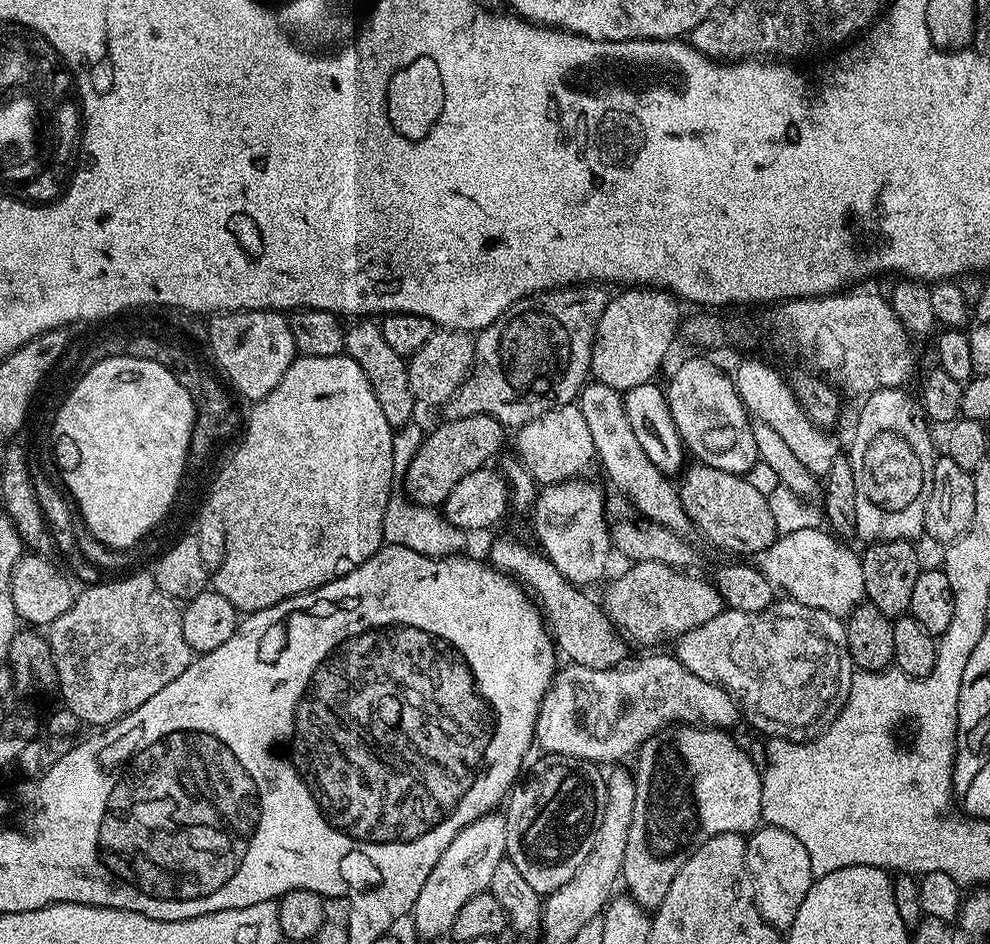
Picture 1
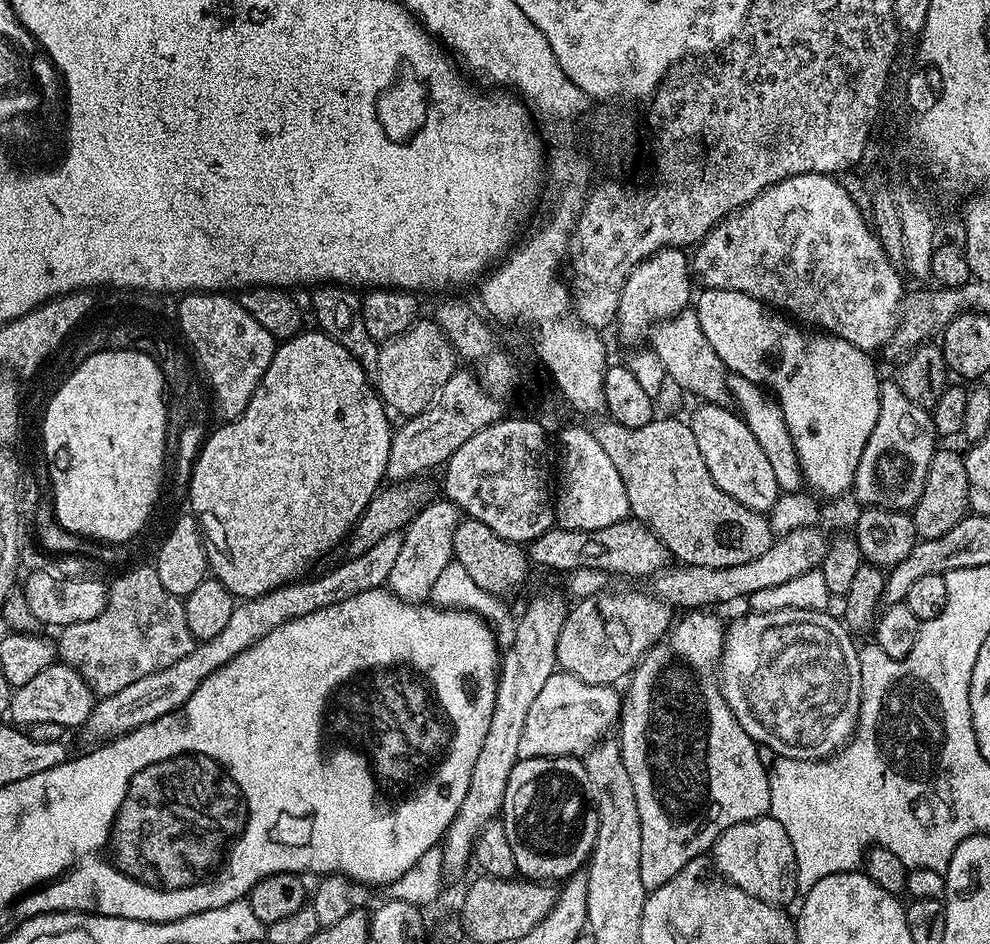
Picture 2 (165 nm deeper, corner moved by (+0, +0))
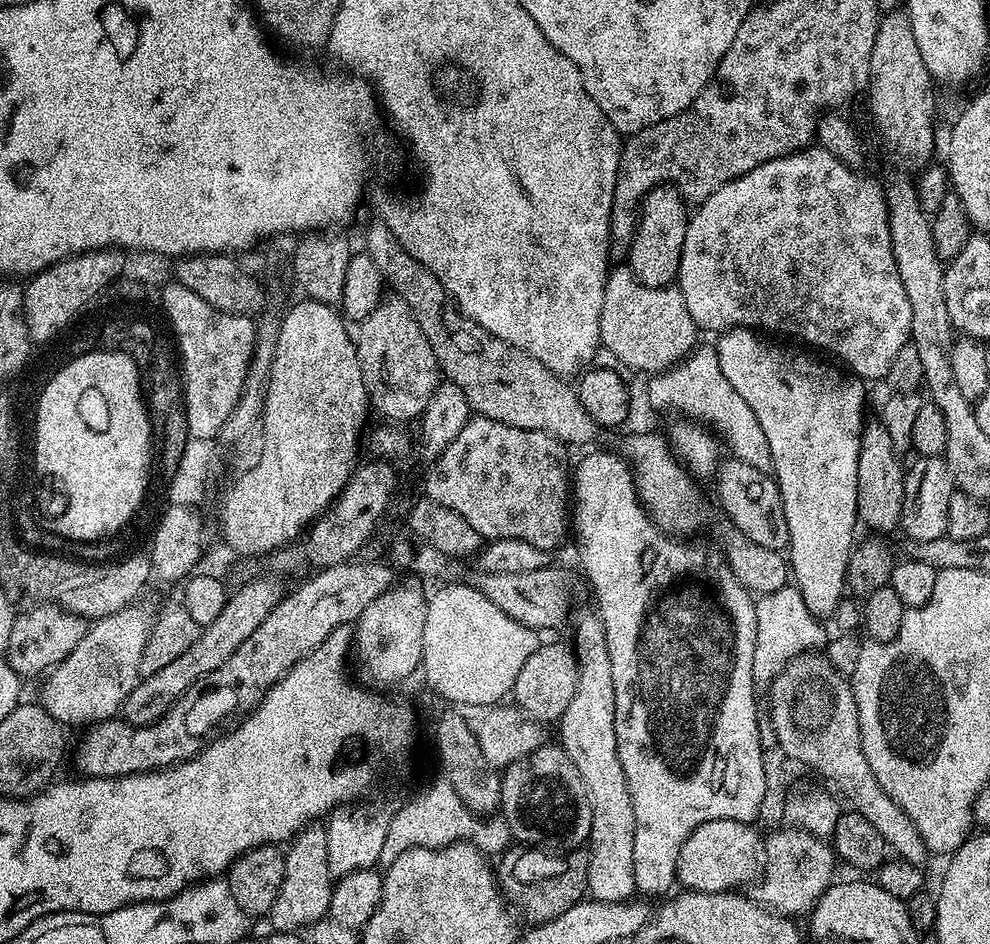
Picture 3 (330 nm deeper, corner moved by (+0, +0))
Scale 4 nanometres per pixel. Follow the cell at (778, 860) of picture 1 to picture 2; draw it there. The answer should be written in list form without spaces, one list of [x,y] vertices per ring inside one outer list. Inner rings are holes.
[[[771,814],[730,826],[730,830],[712,843],[710,860],[729,884],[738,886],[762,902],[788,906],[795,896],[797,899],[794,848],[790,846],[790,836],[782,830],[782,822],[775,820]]]

